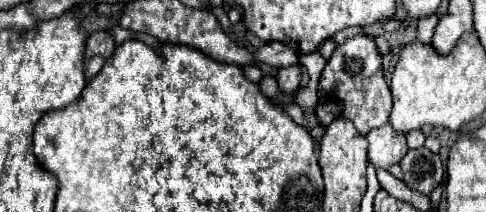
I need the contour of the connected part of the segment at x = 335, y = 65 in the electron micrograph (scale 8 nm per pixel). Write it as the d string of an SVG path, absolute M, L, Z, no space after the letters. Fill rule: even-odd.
M360 34L336 46L332 58L322 70L320 86L326 90L328 96L334 96L344 102L342 116L352 120L362 136L366 136L372 128L378 128L388 122L392 108L392 94L382 74L382 56L374 44L374 38Z

